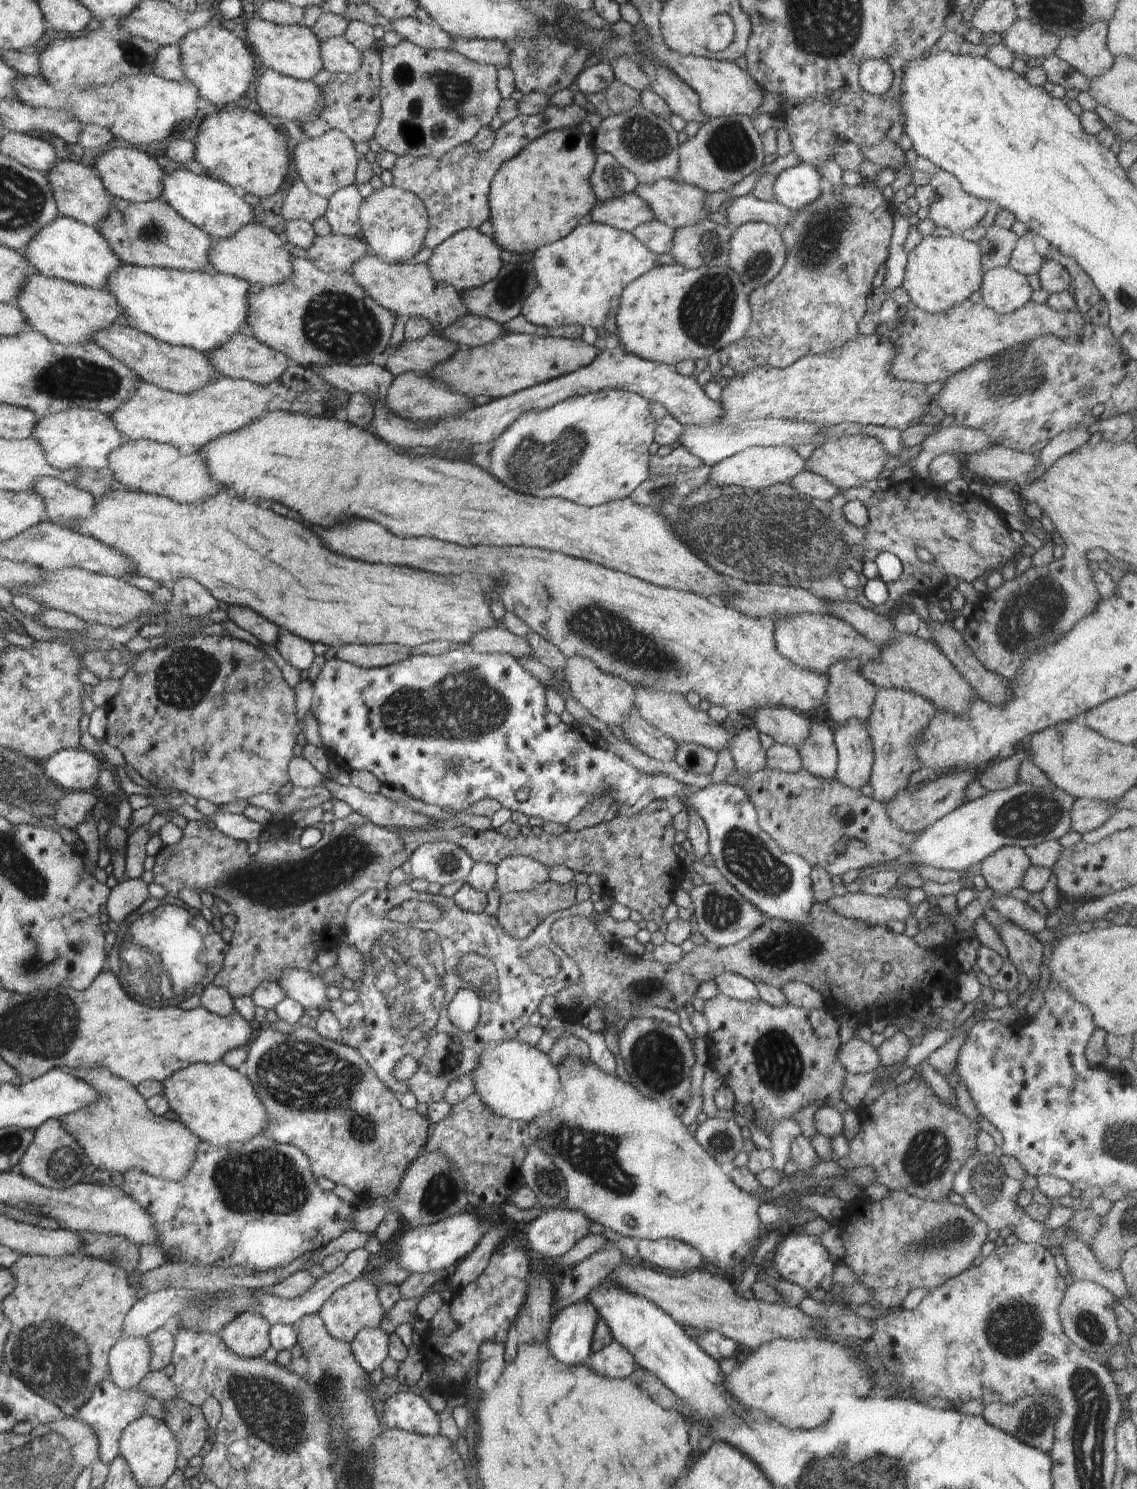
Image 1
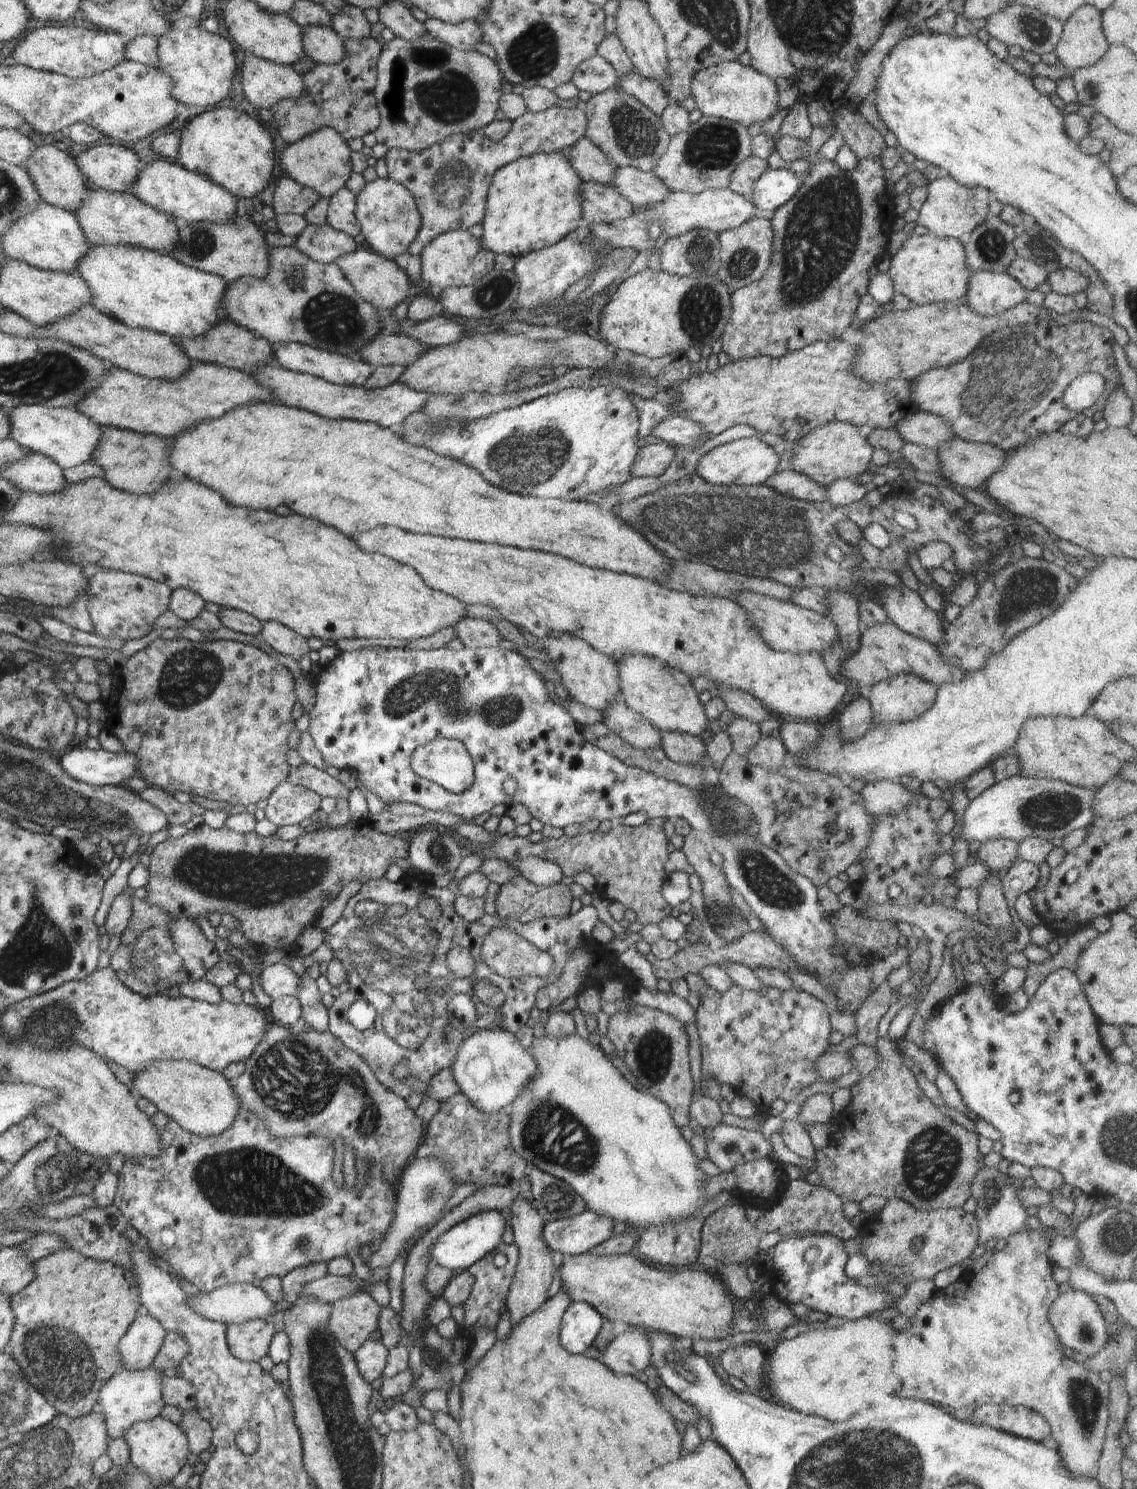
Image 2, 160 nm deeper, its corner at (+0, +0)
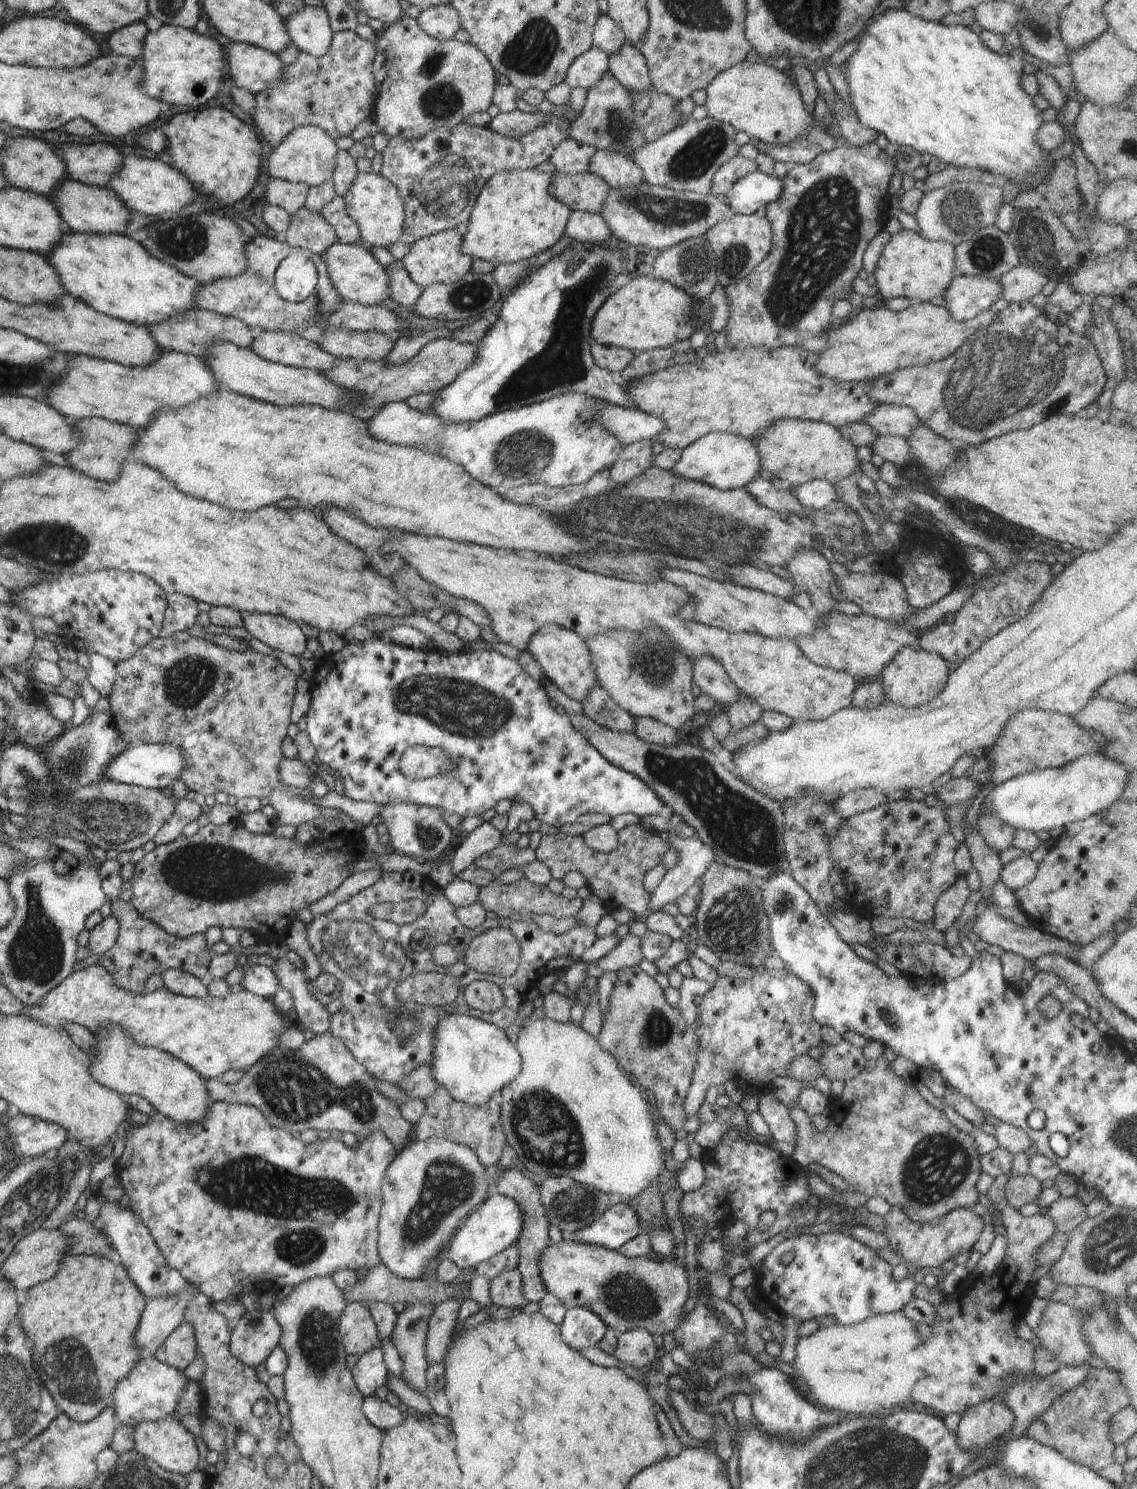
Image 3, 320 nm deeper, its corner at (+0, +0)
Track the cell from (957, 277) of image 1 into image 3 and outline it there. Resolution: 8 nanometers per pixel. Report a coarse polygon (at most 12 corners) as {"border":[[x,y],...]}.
{"border":[[916,231],[892,235],[874,278],[886,302],[943,296],[955,246]]}

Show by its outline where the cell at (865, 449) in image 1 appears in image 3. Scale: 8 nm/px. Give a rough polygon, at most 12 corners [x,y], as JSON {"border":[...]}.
{"border":[[774,421],[752,440],[790,487],[856,473],[856,447],[822,421]]}

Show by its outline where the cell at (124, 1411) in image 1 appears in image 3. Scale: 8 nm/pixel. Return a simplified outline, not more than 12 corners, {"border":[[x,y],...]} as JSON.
{"border":[[144,1356],[113,1392],[120,1425],[172,1417],[183,1371]]}

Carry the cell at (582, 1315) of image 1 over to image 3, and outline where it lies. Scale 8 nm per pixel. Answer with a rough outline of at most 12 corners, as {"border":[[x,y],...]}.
{"border":[[582,1307],[567,1309],[559,1324],[564,1342],[596,1347],[607,1324]]}

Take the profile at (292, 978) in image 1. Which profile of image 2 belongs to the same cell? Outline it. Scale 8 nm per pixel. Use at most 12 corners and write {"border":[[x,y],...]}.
{"border":[[267,965],[260,986],[272,1000],[297,996],[298,975],[287,965]]}

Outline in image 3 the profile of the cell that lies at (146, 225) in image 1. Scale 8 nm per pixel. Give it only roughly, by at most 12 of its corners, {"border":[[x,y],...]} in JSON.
{"border":[[62,179],[48,198],[69,230],[124,234],[107,186]]}

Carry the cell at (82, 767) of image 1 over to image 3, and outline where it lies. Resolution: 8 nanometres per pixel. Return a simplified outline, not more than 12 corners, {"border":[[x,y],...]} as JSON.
{"border":[[175,744],[128,746],[105,780],[162,790],[180,778]]}

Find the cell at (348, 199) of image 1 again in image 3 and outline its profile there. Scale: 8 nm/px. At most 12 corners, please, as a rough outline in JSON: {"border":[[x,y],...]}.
{"border":[[336,195],[319,210],[332,226],[338,243],[361,239],[359,226]]}

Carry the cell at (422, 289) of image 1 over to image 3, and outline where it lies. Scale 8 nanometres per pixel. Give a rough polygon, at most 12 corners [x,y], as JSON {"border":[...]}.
{"border":[[358,243],[321,254],[344,301],[379,305],[389,298],[384,266]]}

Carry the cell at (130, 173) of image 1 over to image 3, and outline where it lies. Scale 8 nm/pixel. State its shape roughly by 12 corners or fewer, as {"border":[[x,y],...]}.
{"border":[[62,143],[68,176],[107,186],[123,154],[109,143]]}

